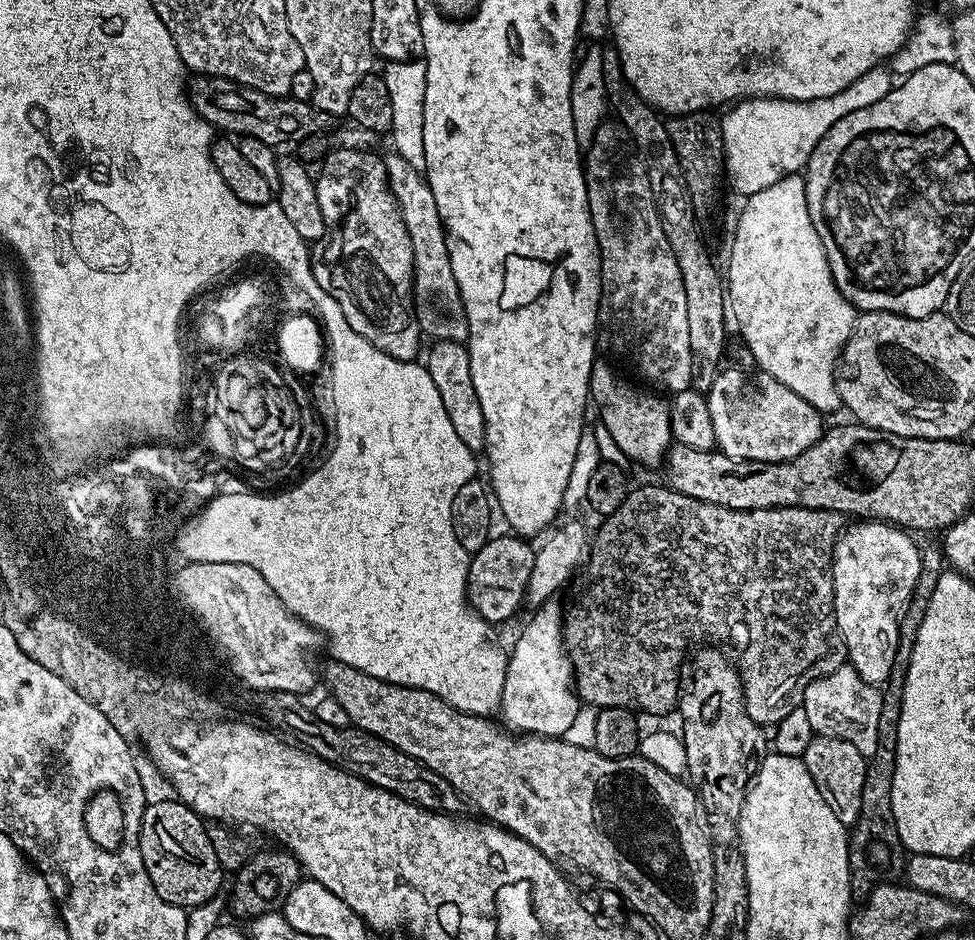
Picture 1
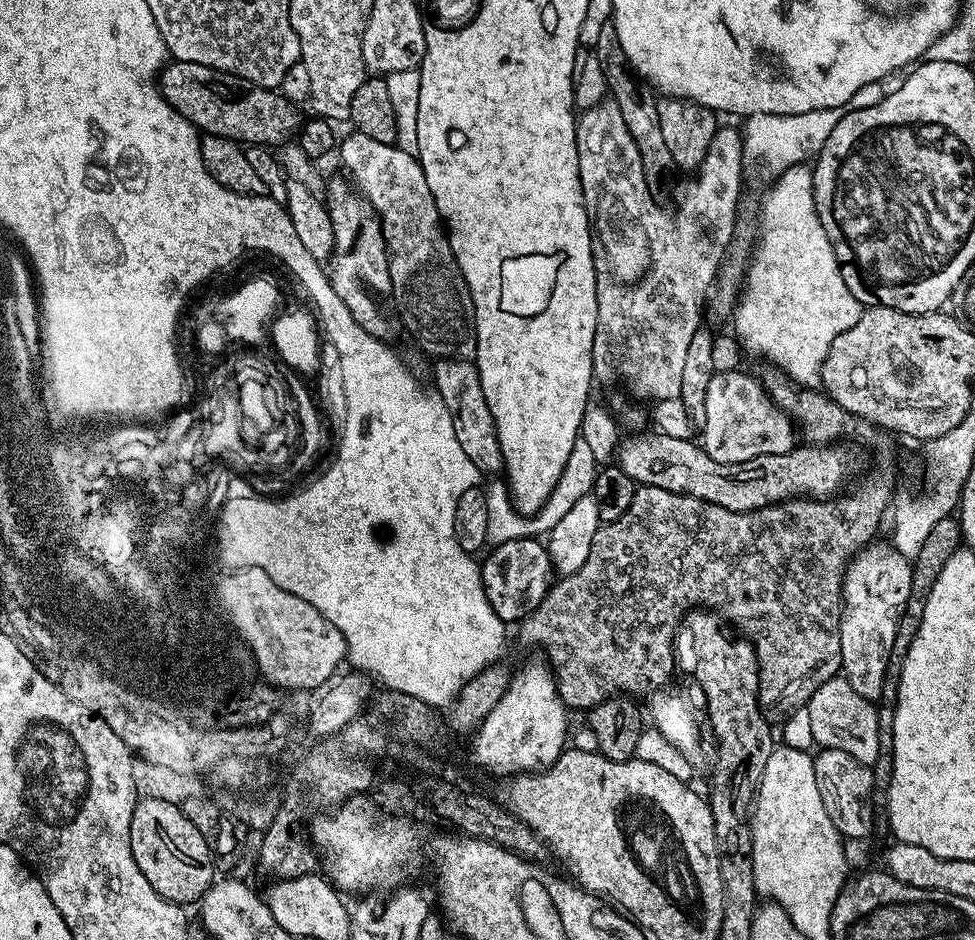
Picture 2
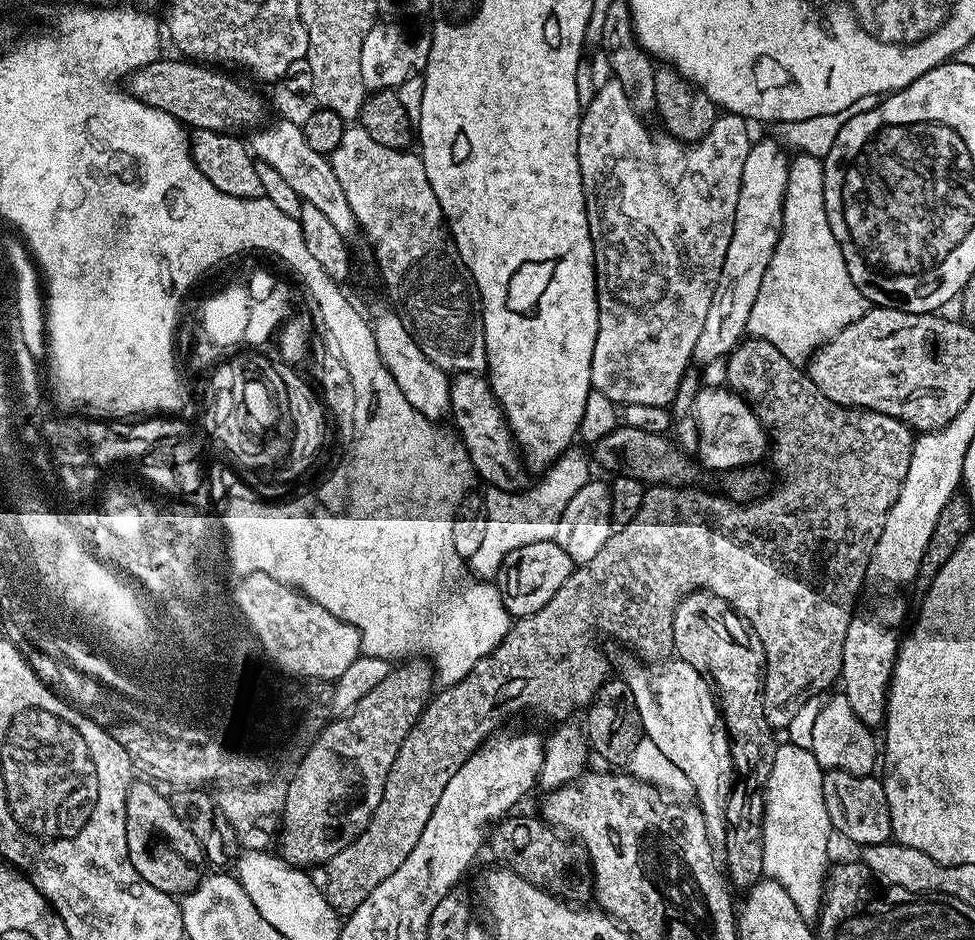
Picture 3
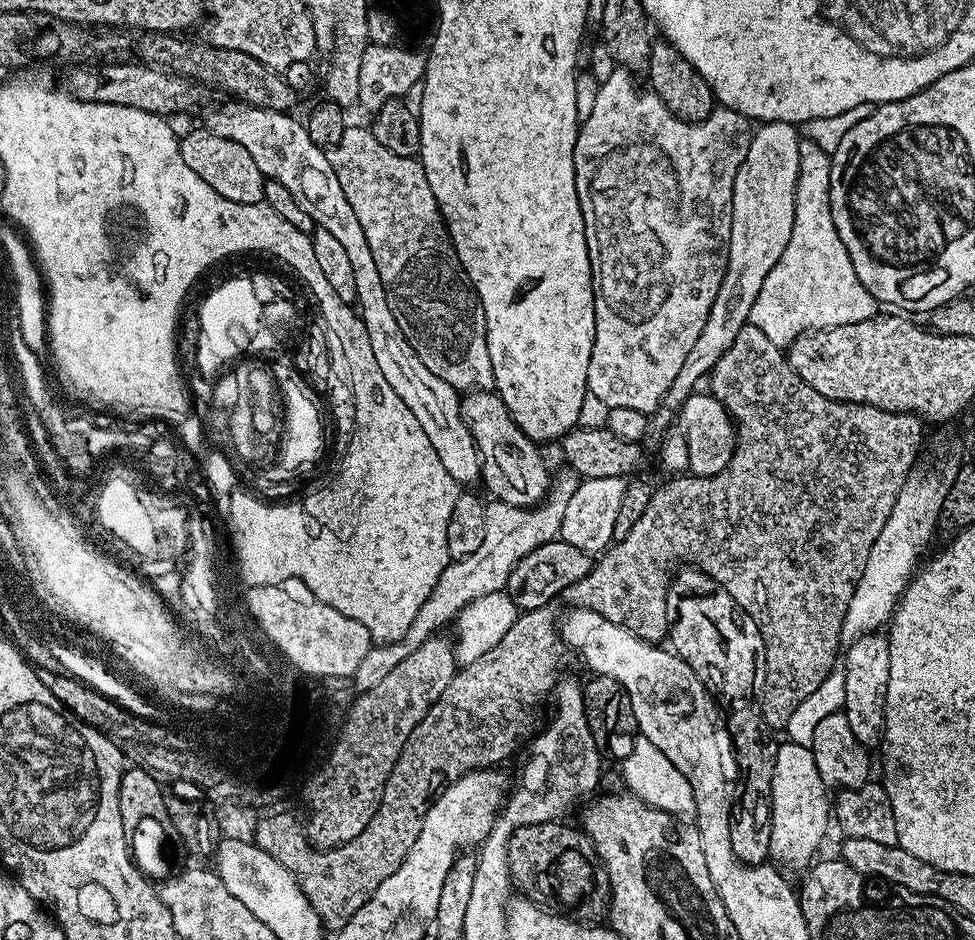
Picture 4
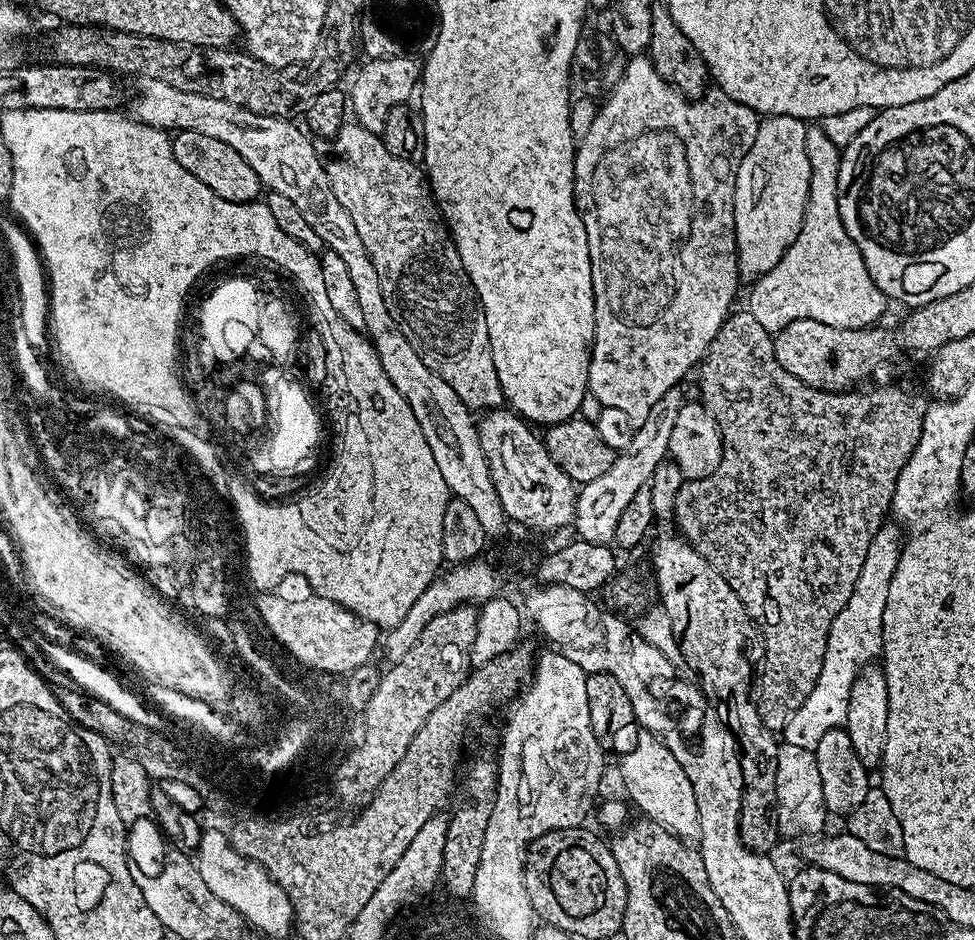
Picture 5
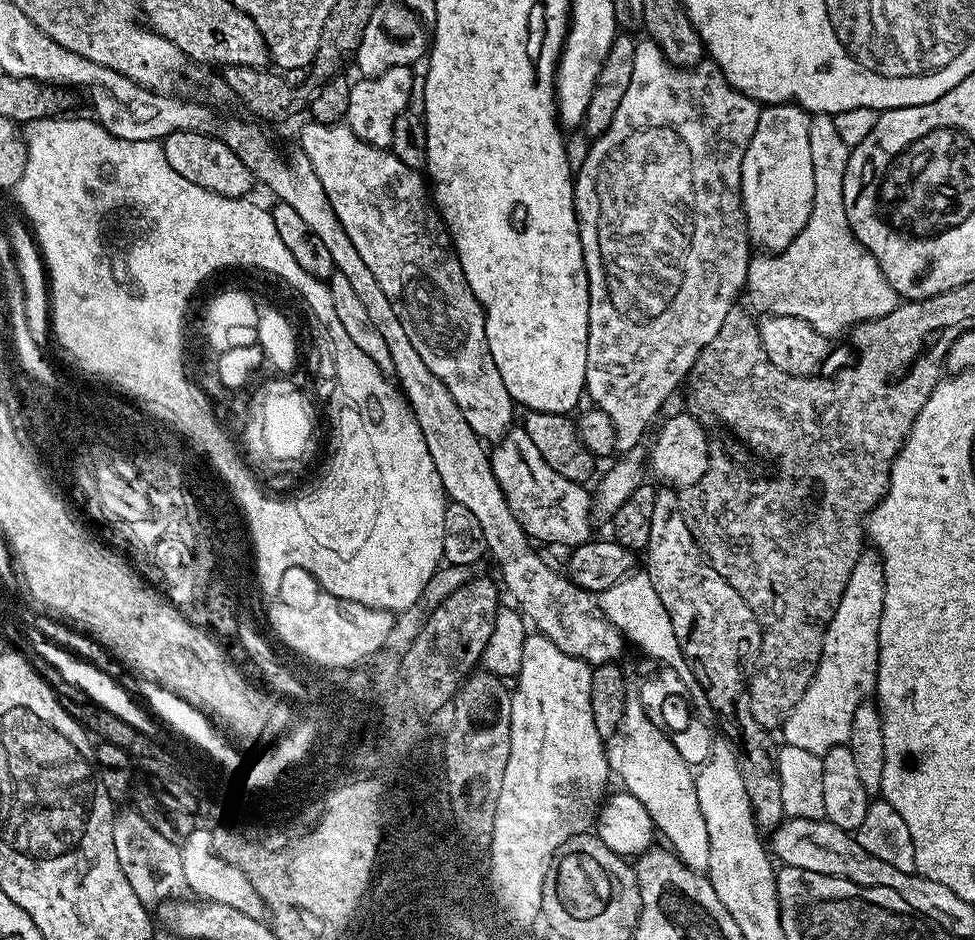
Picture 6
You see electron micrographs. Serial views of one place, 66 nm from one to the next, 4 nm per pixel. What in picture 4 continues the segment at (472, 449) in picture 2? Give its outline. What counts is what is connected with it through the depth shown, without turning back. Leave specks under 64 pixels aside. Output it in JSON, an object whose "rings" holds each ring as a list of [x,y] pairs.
{"rings":[[[466,392],[460,398],[462,422],[476,443],[480,455],[482,484],[488,487],[489,497],[510,506],[530,508],[545,499],[550,491],[550,476],[544,465],[544,456],[539,452],[537,441],[530,439],[514,422],[506,402],[491,392]]]}

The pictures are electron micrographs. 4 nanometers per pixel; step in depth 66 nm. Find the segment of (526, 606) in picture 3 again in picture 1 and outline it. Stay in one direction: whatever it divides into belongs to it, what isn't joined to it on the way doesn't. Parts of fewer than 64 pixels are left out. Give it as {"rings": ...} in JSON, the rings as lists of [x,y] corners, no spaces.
{"rings":[[[515,534],[493,535],[468,562],[468,602],[477,614],[493,626],[508,620],[525,603],[527,584],[534,569],[537,549]]]}

